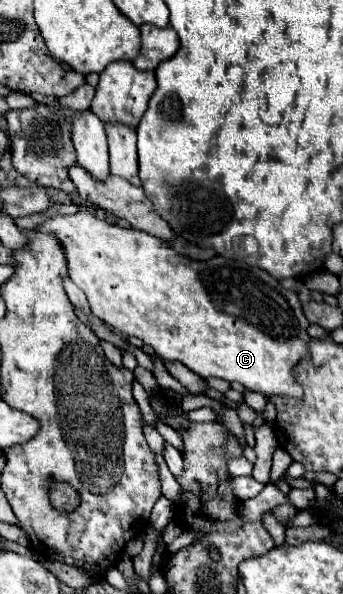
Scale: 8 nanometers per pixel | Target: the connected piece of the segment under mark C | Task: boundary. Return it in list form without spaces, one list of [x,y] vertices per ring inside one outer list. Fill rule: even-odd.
[[[76,212],[72,216],[56,216],[48,222],[44,222],[42,226],[38,226],[36,230],[40,232],[54,232],[62,246],[64,246],[64,252],[68,256],[68,272],[70,272],[70,278],[72,282],[82,288],[88,296],[88,302],[90,302],[90,308],[92,308],[92,314],[98,316],[102,322],[110,324],[112,328],[118,328],[122,334],[126,336],[136,336],[140,340],[144,340],[144,344],[152,346],[152,350],[162,358],[162,360],[178,360],[182,362],[184,366],[188,366],[194,374],[198,374],[200,378],[222,378],[226,382],[240,382],[244,384],[248,390],[252,392],[258,392],[262,396],[292,396],[292,398],[298,398],[302,400],[302,386],[296,382],[294,378],[294,366],[308,358],[308,344],[310,344],[310,336],[308,336],[308,318],[304,316],[304,310],[302,310],[302,304],[296,296],[296,292],[292,290],[286,290],[280,286],[278,280],[274,280],[268,272],[264,272],[262,268],[256,268],[256,266],[250,266],[250,264],[244,264],[240,260],[228,260],[228,258],[222,258],[222,256],[216,256],[208,262],[198,262],[198,260],[192,260],[192,258],[186,258],[186,256],[180,256],[176,254],[170,246],[166,246],[164,242],[160,242],[158,238],[150,236],[150,234],[144,234],[142,230],[136,230],[136,228],[120,228],[116,224],[108,224],[100,218],[94,218],[92,214],[88,212]]]

